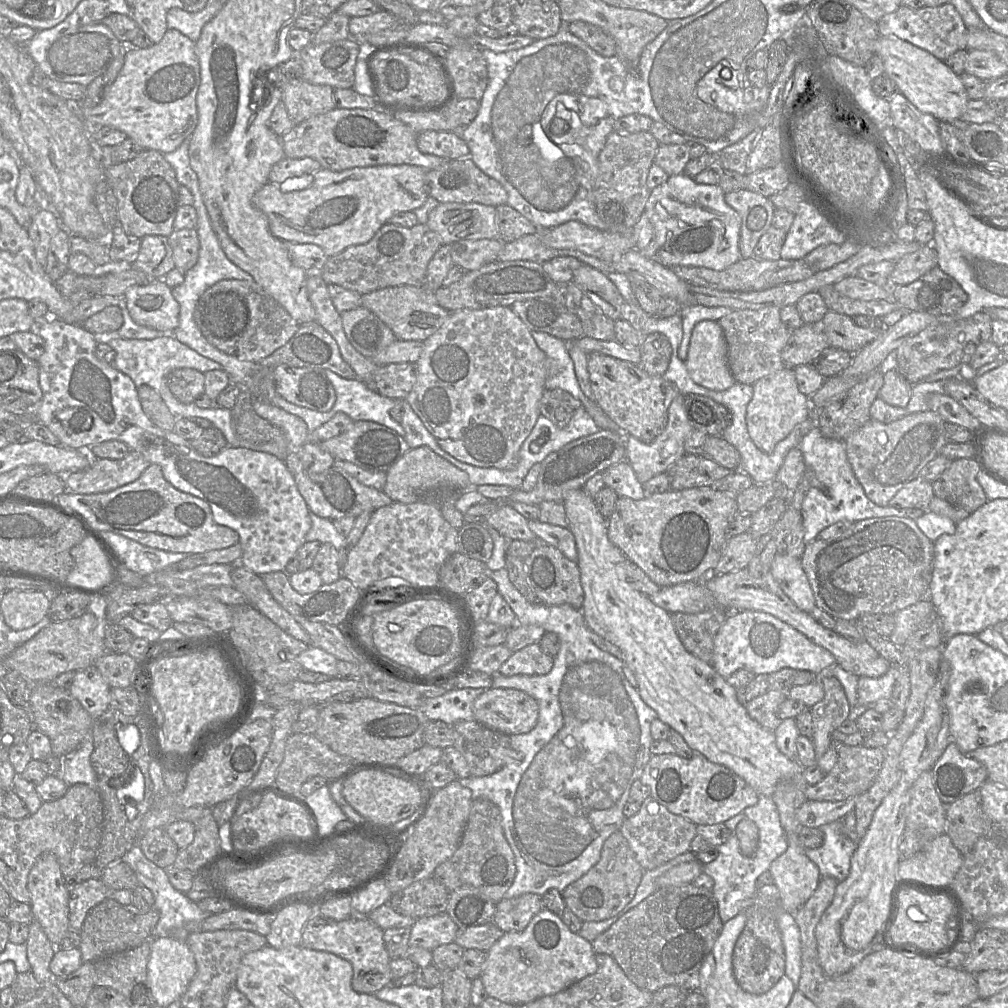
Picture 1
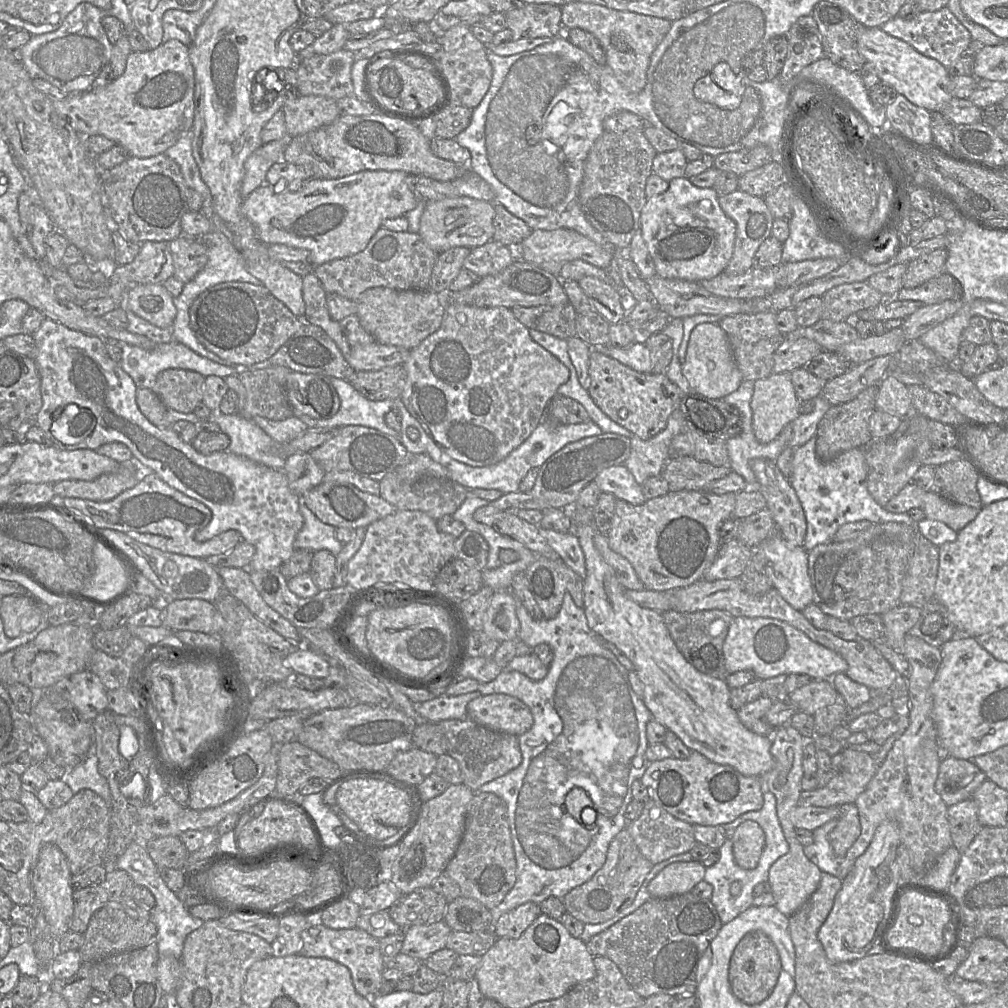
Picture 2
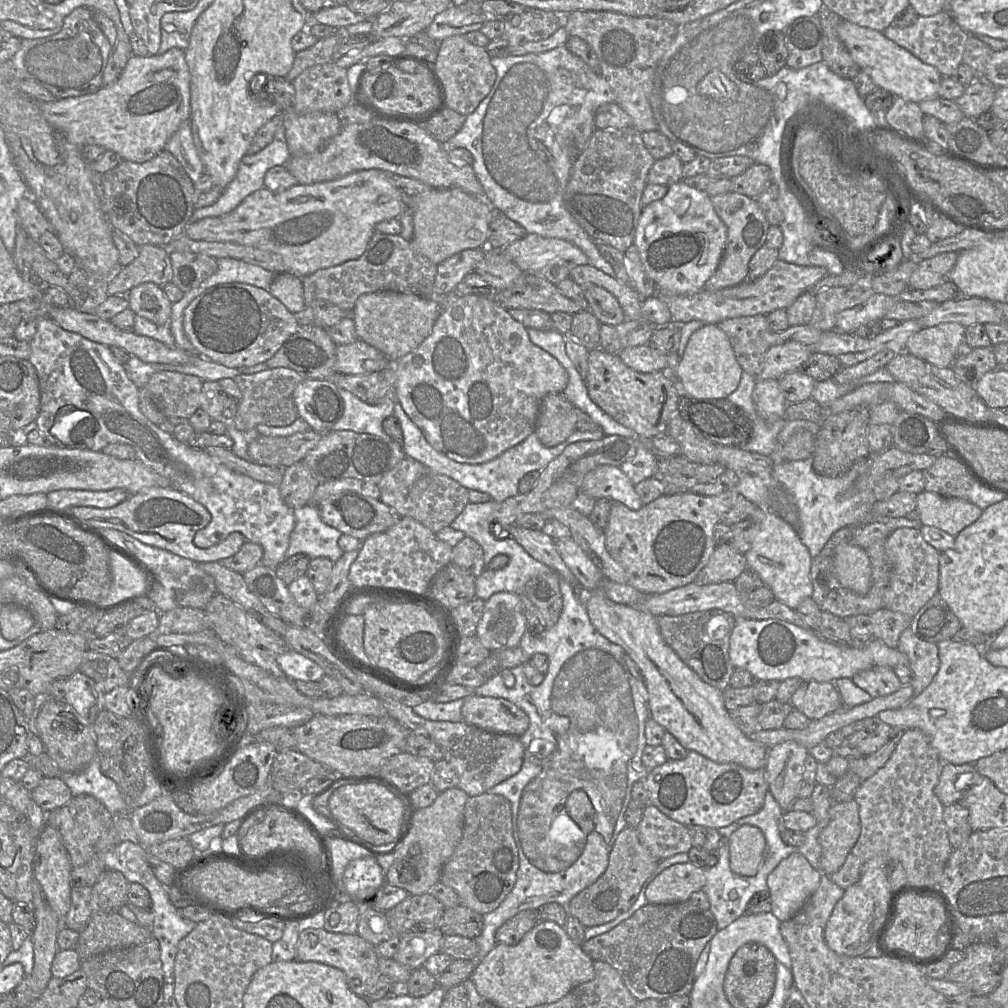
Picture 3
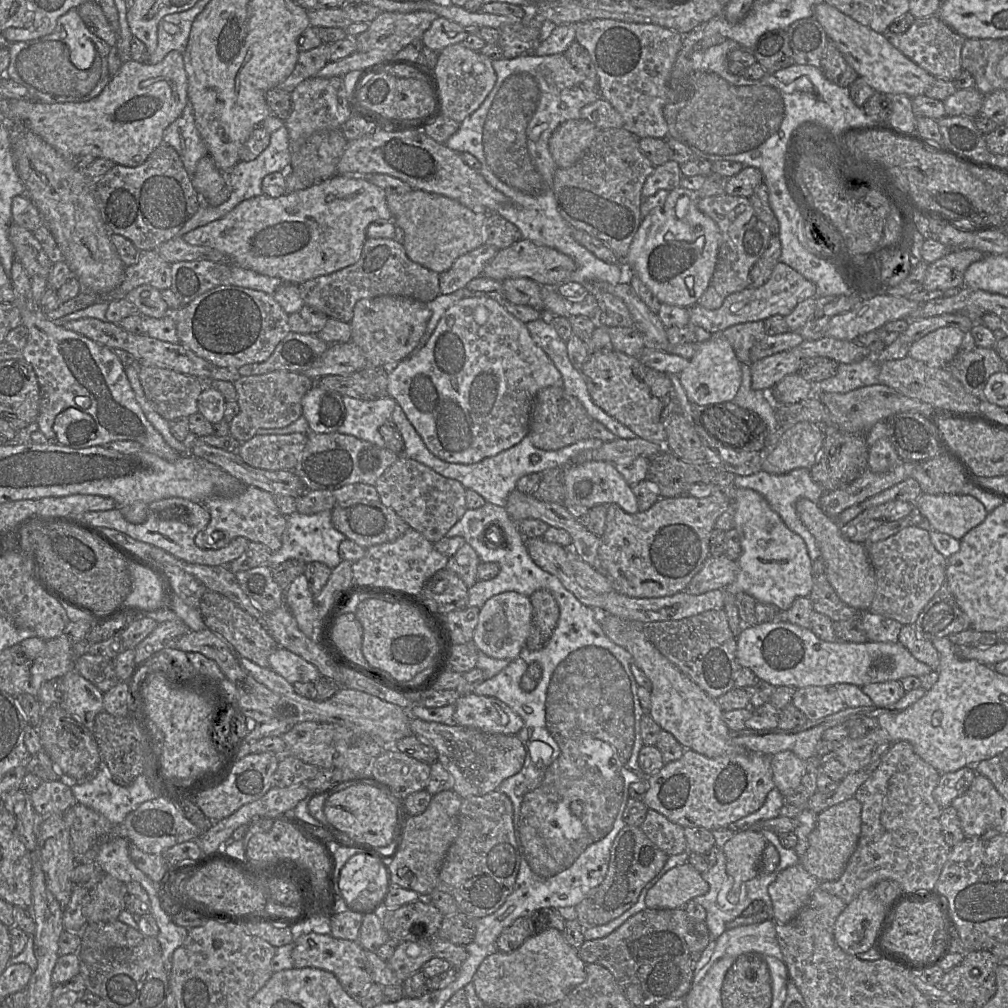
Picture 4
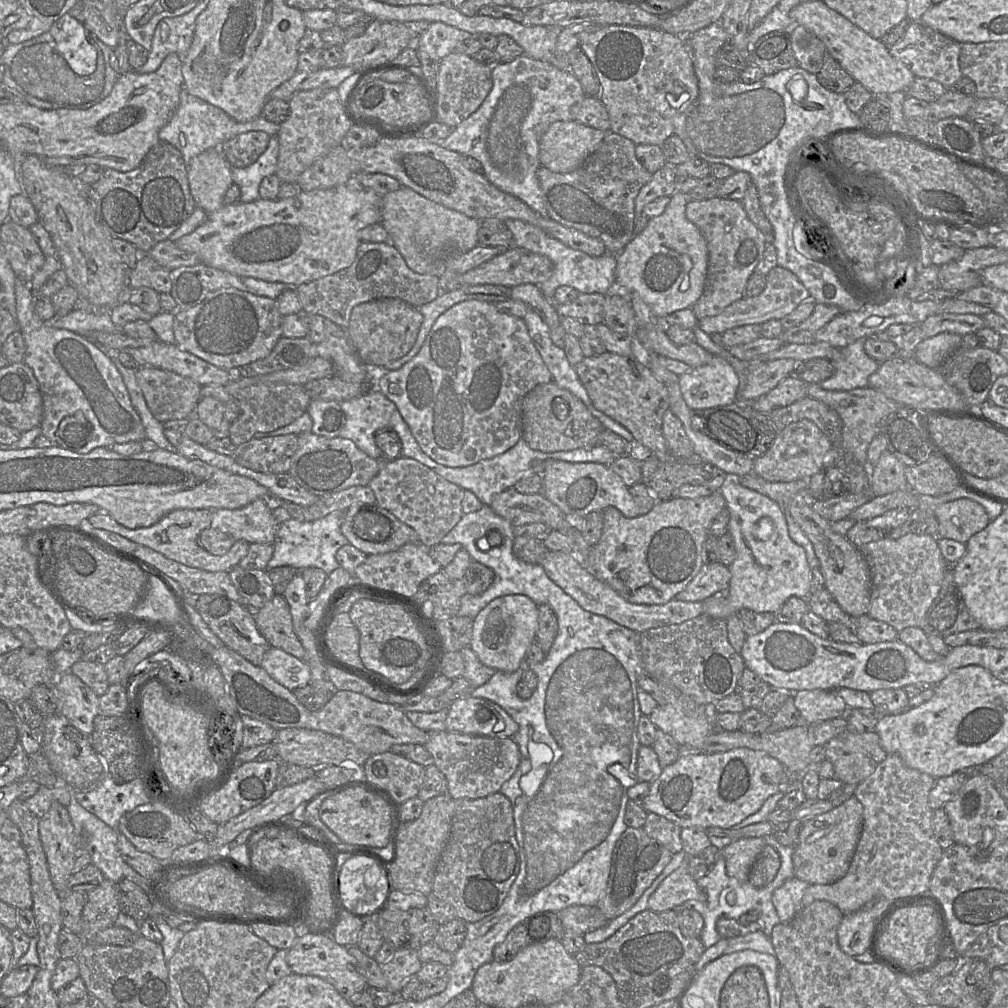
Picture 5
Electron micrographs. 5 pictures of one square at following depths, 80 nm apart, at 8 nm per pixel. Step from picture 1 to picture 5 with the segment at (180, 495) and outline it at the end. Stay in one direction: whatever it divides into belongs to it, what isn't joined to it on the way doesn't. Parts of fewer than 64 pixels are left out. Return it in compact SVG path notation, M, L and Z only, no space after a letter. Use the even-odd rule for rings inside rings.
M178 509L166 514L157 523L149 527L129 529L118 523L109 514L103 511L91 515L87 519L87 523L94 528L117 533L135 543L149 547L163 554L165 557L186 566L209 572L229 572L232 568L238 566L241 559L246 556L249 543L242 539L237 540L231 549L221 556L207 552L198 544L198 536L204 529L210 526L211 520L212 514L209 509Z

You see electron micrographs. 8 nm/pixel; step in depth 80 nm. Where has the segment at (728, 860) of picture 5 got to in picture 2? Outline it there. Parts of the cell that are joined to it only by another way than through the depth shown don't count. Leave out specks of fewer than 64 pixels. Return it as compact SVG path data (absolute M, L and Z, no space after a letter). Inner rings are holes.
M752 820L742 822L731 836L735 862L743 869L756 868L765 846L765 833Z

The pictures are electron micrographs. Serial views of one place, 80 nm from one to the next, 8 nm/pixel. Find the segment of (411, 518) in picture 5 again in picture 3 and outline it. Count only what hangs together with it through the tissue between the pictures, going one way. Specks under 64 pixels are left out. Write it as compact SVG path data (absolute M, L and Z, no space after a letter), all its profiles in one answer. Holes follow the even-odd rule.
M413 458L402 459L377 485L379 500L394 508L402 517L412 517L434 533L450 526L469 503L467 488Z

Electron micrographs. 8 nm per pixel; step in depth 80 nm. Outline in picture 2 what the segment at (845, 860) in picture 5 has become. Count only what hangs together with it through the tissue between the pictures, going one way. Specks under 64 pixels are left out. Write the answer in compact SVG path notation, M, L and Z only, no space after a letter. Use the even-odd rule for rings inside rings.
M854 803L841 806L836 827L829 835L829 841L835 855L844 858L847 851L860 835L861 826L858 808Z

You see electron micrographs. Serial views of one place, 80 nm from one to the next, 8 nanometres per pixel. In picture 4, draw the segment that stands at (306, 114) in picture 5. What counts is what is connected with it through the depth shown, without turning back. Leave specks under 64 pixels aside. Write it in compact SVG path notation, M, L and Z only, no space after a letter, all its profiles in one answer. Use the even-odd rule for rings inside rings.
M311 77L301 82L291 93L292 110L285 120L289 133L289 149L292 153L299 151L307 139L321 130L341 129L352 116L343 77Z

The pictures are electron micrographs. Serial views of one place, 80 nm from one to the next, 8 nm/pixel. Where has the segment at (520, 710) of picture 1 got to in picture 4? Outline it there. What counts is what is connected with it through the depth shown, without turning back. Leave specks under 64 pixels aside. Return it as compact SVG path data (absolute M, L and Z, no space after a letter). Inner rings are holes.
M472 693L462 695L455 703L455 724L474 728L489 734L517 735L522 729L522 718L502 701L494 697L479 696Z

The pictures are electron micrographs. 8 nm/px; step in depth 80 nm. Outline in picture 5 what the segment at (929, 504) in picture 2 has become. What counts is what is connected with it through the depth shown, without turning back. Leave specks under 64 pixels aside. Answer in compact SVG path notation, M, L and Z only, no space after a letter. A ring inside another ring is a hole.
M968 498L940 504L934 516L938 522L938 538L952 539L963 544L990 522L984 508Z

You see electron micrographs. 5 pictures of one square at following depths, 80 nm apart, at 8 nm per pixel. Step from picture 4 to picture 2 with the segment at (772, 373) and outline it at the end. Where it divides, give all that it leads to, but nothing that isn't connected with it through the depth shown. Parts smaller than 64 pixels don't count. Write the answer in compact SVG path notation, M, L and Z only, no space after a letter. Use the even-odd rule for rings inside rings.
M808 338L787 339L774 352L773 373L791 373L804 367L822 347Z

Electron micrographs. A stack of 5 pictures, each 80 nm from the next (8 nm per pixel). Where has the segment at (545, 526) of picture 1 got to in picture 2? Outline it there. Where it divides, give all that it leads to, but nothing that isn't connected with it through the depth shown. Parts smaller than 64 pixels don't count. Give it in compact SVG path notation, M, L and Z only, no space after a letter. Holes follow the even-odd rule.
M538 528L539 534L547 541L556 556L571 568L580 578L586 576L584 553L578 538L571 532L557 532L550 529Z

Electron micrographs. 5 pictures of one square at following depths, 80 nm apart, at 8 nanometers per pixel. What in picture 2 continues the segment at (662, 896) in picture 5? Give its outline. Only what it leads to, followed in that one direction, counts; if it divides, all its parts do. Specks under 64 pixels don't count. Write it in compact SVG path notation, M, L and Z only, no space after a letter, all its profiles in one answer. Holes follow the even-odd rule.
M698 861L672 863L654 877L648 885L648 891L654 898L666 898L691 892L697 883L704 880L705 870L704 865Z

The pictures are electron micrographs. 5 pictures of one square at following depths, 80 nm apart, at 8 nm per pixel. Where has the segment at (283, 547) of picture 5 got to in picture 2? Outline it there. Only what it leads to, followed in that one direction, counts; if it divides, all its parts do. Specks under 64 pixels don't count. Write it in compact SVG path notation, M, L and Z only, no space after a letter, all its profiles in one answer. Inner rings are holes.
M302 501L300 512L304 524L295 538L294 549L328 550L336 557L343 546L336 538L336 528L322 522Z

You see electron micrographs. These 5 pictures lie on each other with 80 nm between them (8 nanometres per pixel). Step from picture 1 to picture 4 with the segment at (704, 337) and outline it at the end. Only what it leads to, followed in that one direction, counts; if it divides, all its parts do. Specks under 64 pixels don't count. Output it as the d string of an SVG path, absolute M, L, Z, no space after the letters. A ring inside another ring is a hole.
M716 332L708 340L697 343L688 366L678 377L690 403L709 405L728 402L733 400L740 387L741 363L723 332Z

